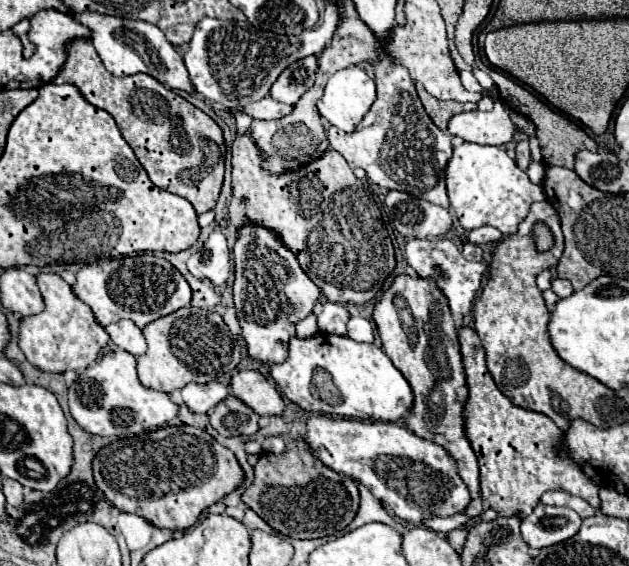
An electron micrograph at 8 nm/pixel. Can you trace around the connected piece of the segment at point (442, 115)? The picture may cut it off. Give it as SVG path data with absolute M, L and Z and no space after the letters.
M416 83L416 89L418 89L418 97L420 97L426 113L436 123L436 127L442 129L442 131L446 131L446 121L450 121L456 113L477 109L476 103L458 103L458 101L440 101L440 99L434 99L432 95L428 95L428 91L424 89L422 83Z

